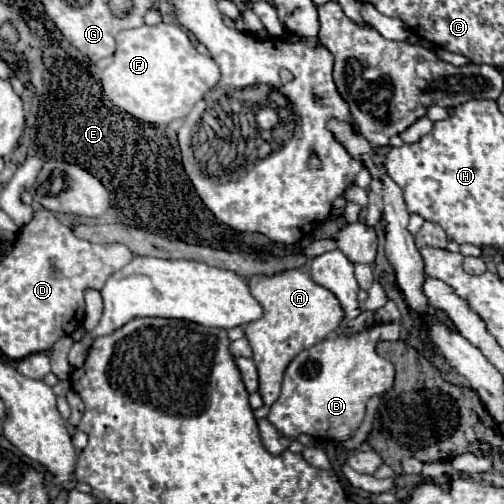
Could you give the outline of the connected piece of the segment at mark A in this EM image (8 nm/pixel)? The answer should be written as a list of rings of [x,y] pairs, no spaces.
[[[301,268],[283,270],[275,276],[251,276],[249,278],[251,294],[263,306],[263,318],[255,320],[245,326],[245,336],[249,334],[249,344],[253,348],[253,362],[259,370],[259,394],[263,402],[271,406],[281,394],[281,382],[289,362],[297,356],[299,348],[311,348],[317,342],[325,340],[341,322],[343,322],[343,308],[335,294],[311,280],[307,272]]]

